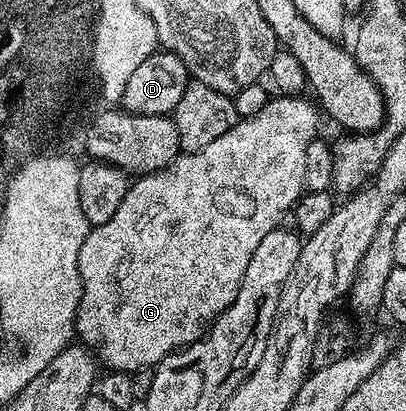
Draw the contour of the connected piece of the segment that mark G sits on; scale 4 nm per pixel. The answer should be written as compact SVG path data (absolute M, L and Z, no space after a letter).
M277 95L269 99L262 110L258 110L256 116L245 116L237 119L236 125L222 138L210 142L210 146L202 146L197 152L184 152L177 156L173 164L168 164L162 170L151 172L148 176L133 179L128 186L126 198L122 198L122 206L114 210L114 218L110 222L102 222L95 225L89 231L86 242L82 242L82 250L78 252L78 268L82 278L82 298L76 315L76 336L79 343L94 350L99 363L106 366L105 369L113 372L133 373L140 368L152 368L165 360L171 352L178 348L185 348L200 339L212 326L212 322L219 318L230 302L238 294L242 286L242 278L246 274L246 266L250 266L250 258L254 258L254 249L270 234L270 230L281 227L284 215L291 213L296 207L296 201L304 195L306 189L306 150L311 140L317 139L316 127L322 121L321 113L317 105L311 99L302 100L299 95Z

